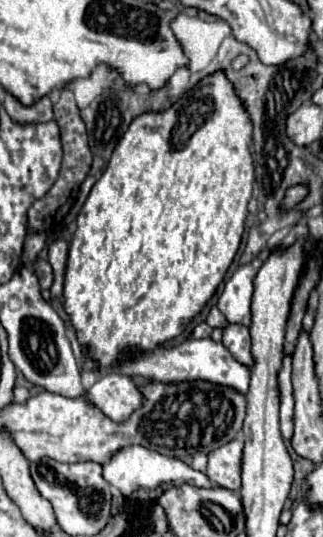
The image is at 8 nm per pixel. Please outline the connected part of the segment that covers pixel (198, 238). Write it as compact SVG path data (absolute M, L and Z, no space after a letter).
M214 71L206 75L194 89L186 91L178 101L172 103L166 111L146 111L138 115L126 135L118 141L118 147L114 149L114 155L110 157L102 177L94 183L84 209L80 209L78 219L76 219L76 231L70 243L70 253L68 253L68 267L66 267L66 279L64 279L64 309L70 315L72 327L76 329L78 343L82 347L88 347L90 355L100 363L102 369L110 369L118 361L124 359L124 349L130 349L132 353L136 351L148 351L156 347L158 343L166 343L174 337L178 337L186 323L190 323L202 307L208 303L208 299L216 293L218 285L222 283L238 247L240 239L244 233L244 223L248 217L248 201L252 199L252 189L254 189L254 157L250 153L252 143L252 123L250 115L246 115L246 107L242 99L238 97L232 81L226 77L224 71Z

